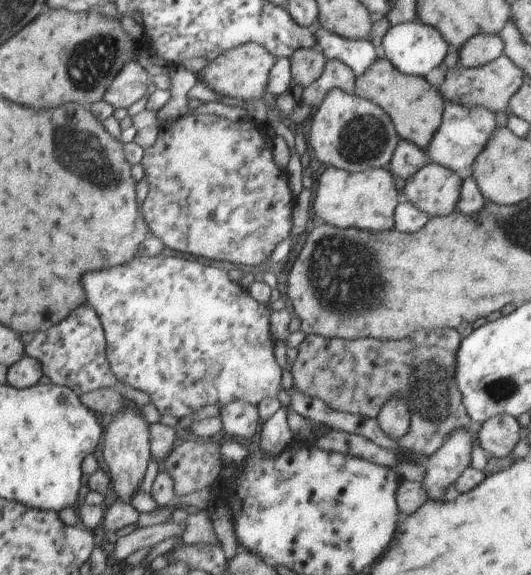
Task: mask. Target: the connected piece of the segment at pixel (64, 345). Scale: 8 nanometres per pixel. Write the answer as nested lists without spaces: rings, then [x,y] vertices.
[[[87,304],[87,307],[79,309],[79,313],[73,313],[61,325],[54,325],[42,332],[25,334],[22,338],[26,347],[25,355],[39,358],[39,361],[42,361],[44,375],[48,376],[53,384],[70,387],[75,390],[75,393],[83,397],[93,390],[115,388],[115,384],[118,383],[117,376],[111,369],[110,361],[107,359],[106,333],[95,307]]]

